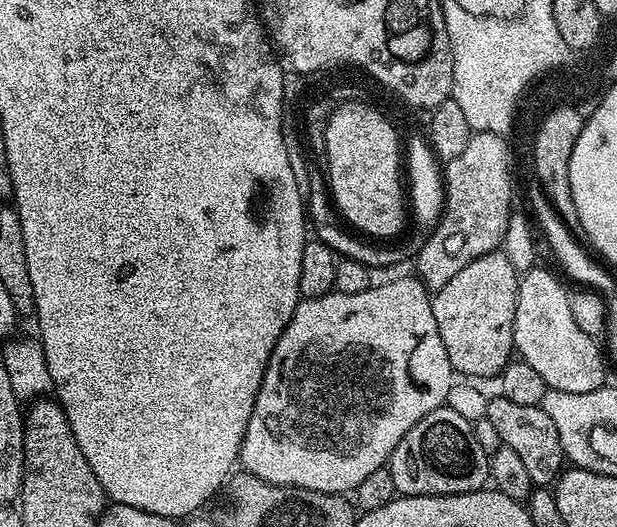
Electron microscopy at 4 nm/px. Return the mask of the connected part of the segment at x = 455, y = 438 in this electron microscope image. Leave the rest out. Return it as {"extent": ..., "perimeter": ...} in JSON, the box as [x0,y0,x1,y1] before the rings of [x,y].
{"extent":[387,406,489,496],"perimeter":[[[442,406],[419,418],[419,422],[415,422],[415,426],[403,434],[399,446],[395,446],[389,455],[387,467],[402,496],[458,496],[464,492],[479,492],[486,487],[489,480],[489,453],[475,439],[472,423],[455,410]]]}

